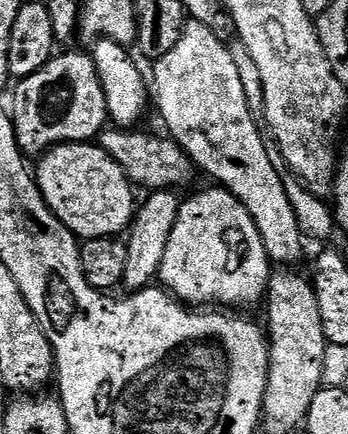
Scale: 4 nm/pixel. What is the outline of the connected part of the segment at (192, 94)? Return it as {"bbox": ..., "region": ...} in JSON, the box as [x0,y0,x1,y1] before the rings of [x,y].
{"bbox":[150,22,305,265],"region":[[[185,22],[178,45],[174,45],[170,53],[155,60],[153,67],[156,68],[153,69],[152,75],[150,71],[155,102],[157,99],[164,110],[167,134],[179,143],[180,148],[192,158],[193,164],[199,170],[201,167],[206,174],[213,175],[216,178],[213,180],[219,186],[232,192],[232,195],[246,205],[250,217],[254,217],[258,225],[258,233],[273,264],[296,265],[304,251],[305,240],[298,225],[298,217],[294,213],[294,205],[284,188],[284,175],[270,161],[269,144],[264,143],[263,137],[260,136],[261,124],[258,119],[256,124],[256,119],[252,116],[252,107],[248,104],[248,91],[244,88],[243,77],[240,76],[241,64],[232,56],[229,44],[224,44],[214,32],[212,27],[201,23]]]}

